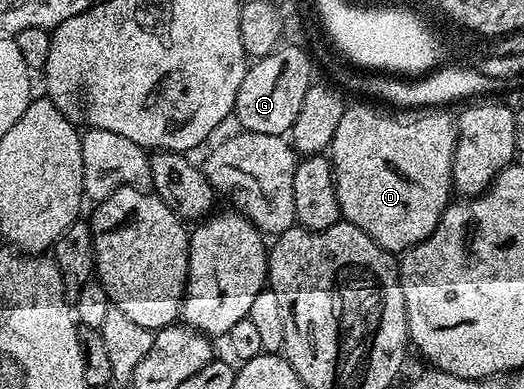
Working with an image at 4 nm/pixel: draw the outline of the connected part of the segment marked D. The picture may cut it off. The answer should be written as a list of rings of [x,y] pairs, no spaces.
[[[372,103],[352,104],[345,108],[342,120],[338,123],[337,130],[334,131],[334,139],[330,146],[330,160],[336,184],[336,194],[338,195],[340,216],[343,220],[354,223],[354,227],[366,231],[366,235],[370,235],[370,239],[374,239],[374,243],[378,243],[378,247],[382,247],[386,252],[393,255],[403,255],[412,250],[415,245],[422,244],[435,231],[445,209],[450,204],[448,196],[453,196],[454,193],[452,164],[454,163],[454,147],[456,146],[456,121],[453,118],[448,118],[444,114],[447,112],[444,111],[393,111],[387,107],[377,107]]]

